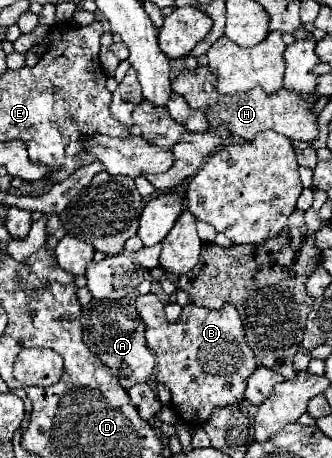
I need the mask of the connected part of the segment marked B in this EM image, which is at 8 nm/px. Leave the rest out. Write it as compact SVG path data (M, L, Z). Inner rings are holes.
M154 293L138 295L136 309L146 323L146 341L158 361L156 381L164 383L170 393L170 407L182 423L202 427L214 409L238 403L246 391L246 379L256 369L252 349L246 345L242 321L234 305L224 303L220 309L202 309L188 305L176 323L168 323L164 305Z

